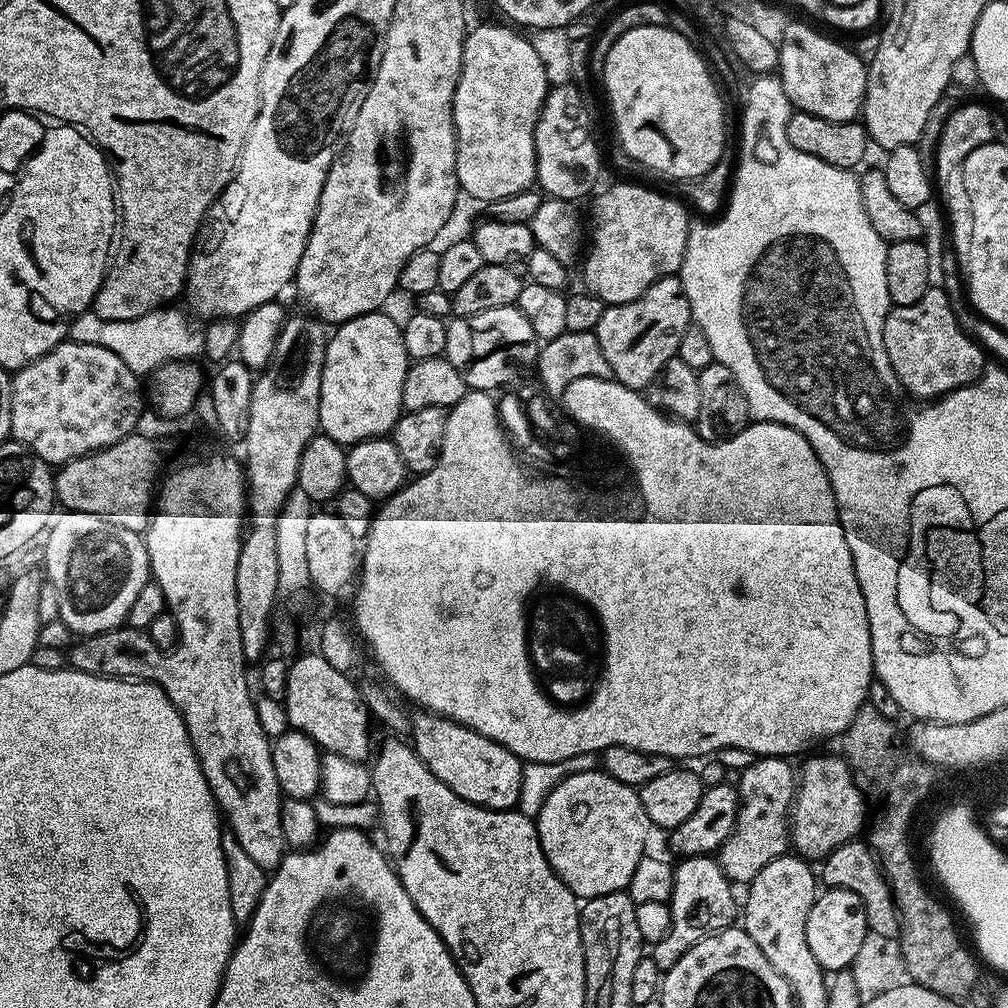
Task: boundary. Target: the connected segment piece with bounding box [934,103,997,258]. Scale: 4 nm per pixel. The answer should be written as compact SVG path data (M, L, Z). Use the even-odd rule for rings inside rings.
M961 103L950 114L950 118L946 118L946 126L942 126L942 134L936 147L934 188L938 193L938 200L940 196L948 211L948 228L952 231L951 247L960 258L967 257L970 238L974 238L974 214L970 210L970 194L966 194L964 163L973 150L978 150L978 146L991 144L996 139L996 124L992 121L992 112L984 104Z

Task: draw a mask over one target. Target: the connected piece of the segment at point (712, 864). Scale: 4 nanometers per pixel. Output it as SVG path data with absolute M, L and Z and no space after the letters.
M685 856L674 868L674 890L670 901L671 924L661 940L650 948L652 961L661 970L667 970L693 948L702 938L720 932L733 923L732 908L737 907L734 895L731 894L732 881L720 868L719 859L712 856Z

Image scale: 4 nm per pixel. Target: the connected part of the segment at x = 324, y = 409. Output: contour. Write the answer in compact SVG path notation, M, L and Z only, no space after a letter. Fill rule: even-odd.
M381 310L378 312L371 312L365 316L359 316L353 320L347 320L345 324L339 325L328 338L328 349L324 351L324 369L322 370L322 386L320 387L319 431L323 433L323 435L334 438L338 443L345 446L351 446L363 440L372 440L375 436L384 436L385 434L391 433L392 427L396 425L396 421L399 420L402 415L404 406L402 402L402 382L406 382L406 374L408 373L410 361L408 358L408 351L404 345L404 334L401 325L399 323L395 324L386 313L387 311Z

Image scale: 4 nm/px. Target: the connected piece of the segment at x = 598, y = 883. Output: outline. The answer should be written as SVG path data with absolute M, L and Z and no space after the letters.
M593 770L590 772L579 772L578 774L570 774L570 778L566 778L562 782L558 782L558 786L554 786L554 790L550 790L550 794L546 798L546 802L542 802L540 813L534 818L536 821L536 829L538 830L538 838L542 850L546 854L546 858L550 862L550 866L558 874L560 881L571 890L581 901L598 898L604 894L614 894L615 892L625 891L630 882L630 878L634 878L634 866L638 866L638 862L646 855L644 848L648 844L648 832L650 833L650 825L646 810L642 810L642 802L637 789L626 786L622 782L618 782L614 778L610 778L602 770Z

